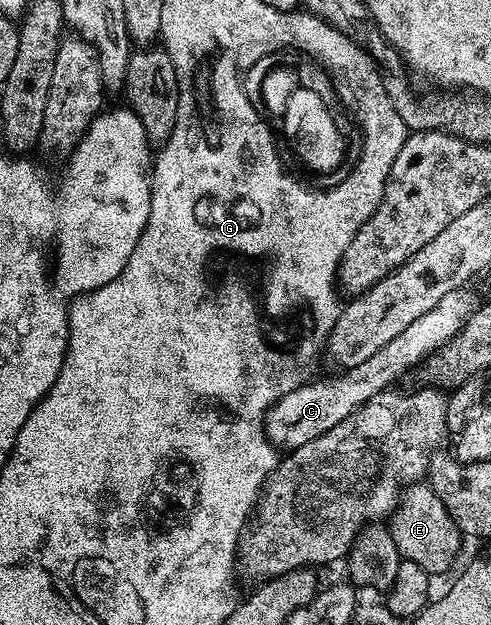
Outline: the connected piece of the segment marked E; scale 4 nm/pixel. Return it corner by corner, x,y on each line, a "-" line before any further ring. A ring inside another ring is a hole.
431,484
409,485
387,522
387,527
392,533
394,544
398,546
401,558
410,563
418,563
418,567
422,567
430,575
446,572
460,553
460,528
454,523
450,511
446,511
442,499
438,499

